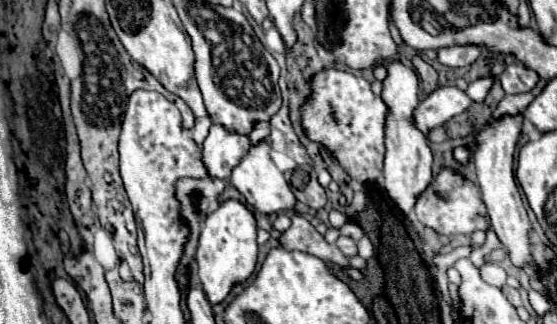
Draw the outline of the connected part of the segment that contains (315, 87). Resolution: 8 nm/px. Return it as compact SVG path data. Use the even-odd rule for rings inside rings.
M326 69L312 81L312 97L302 107L302 125L306 135L328 147L344 171L362 185L378 183L384 161L384 117L388 107L372 93L370 83L348 71Z

